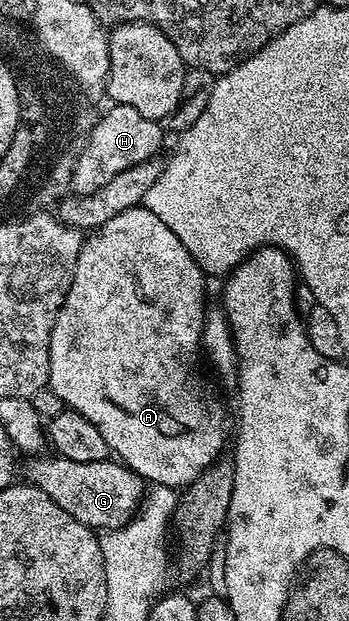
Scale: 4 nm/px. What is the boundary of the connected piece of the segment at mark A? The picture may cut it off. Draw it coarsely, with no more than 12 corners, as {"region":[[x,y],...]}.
{"region":[[137,206],[80,245],[47,387],[187,489],[230,424],[206,273]]}

